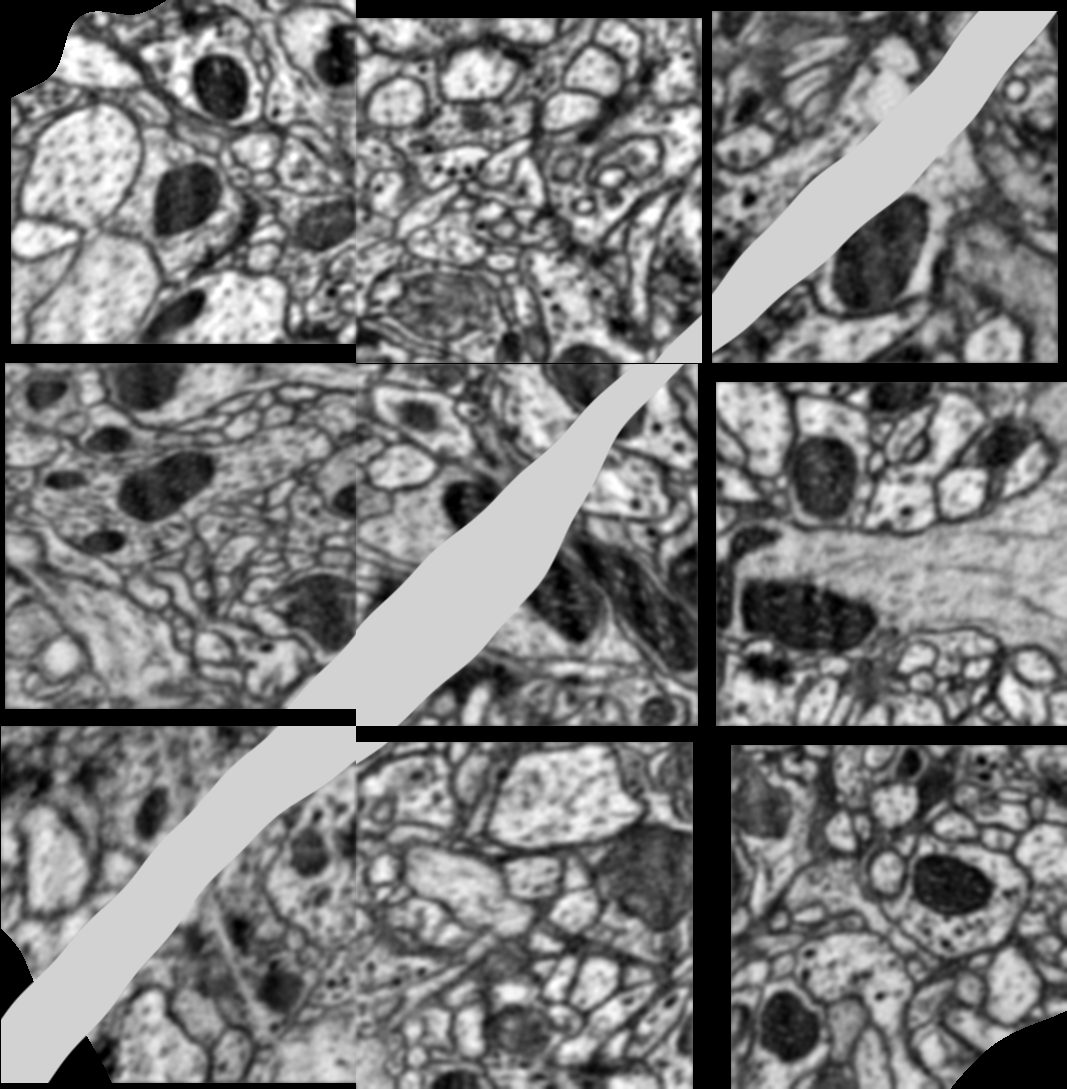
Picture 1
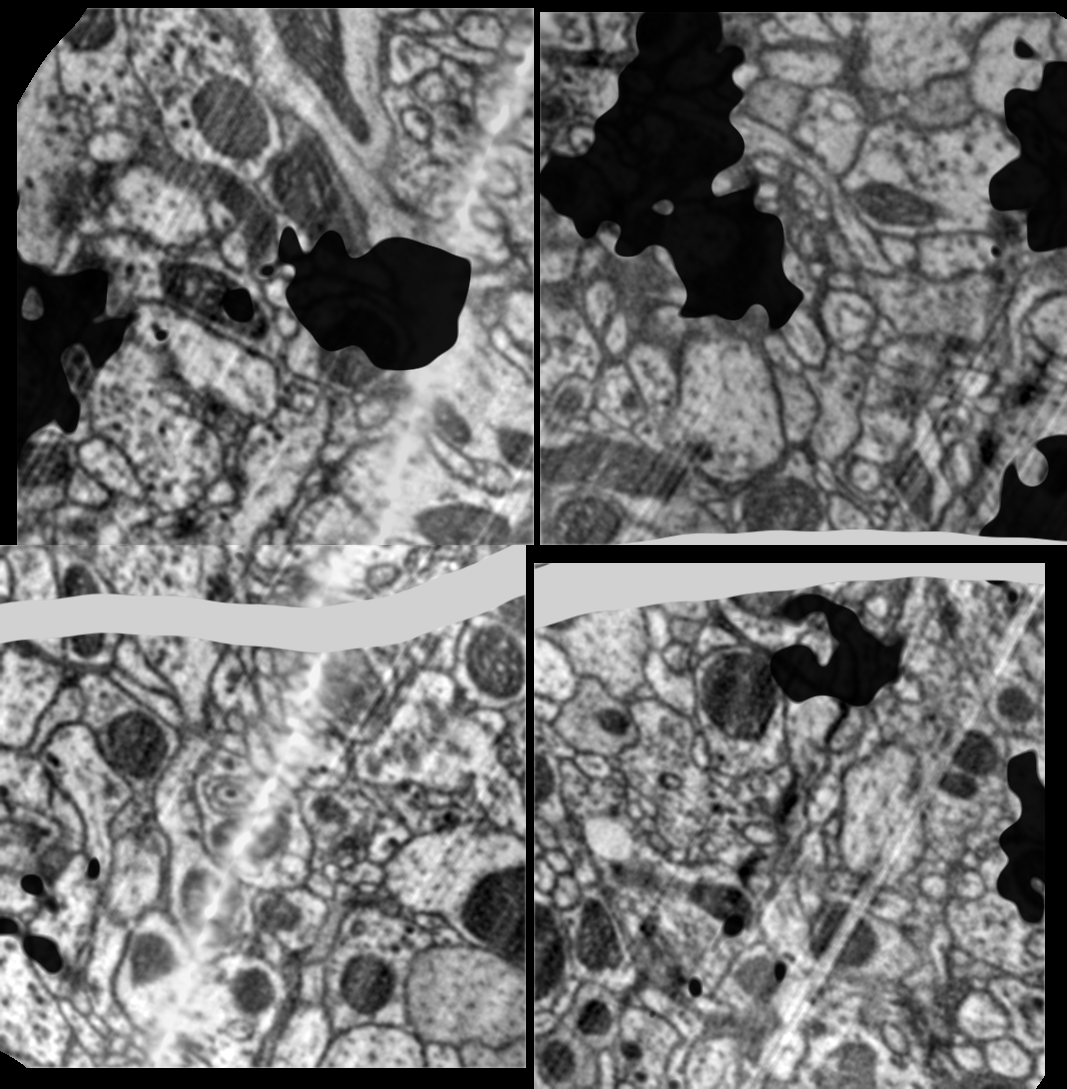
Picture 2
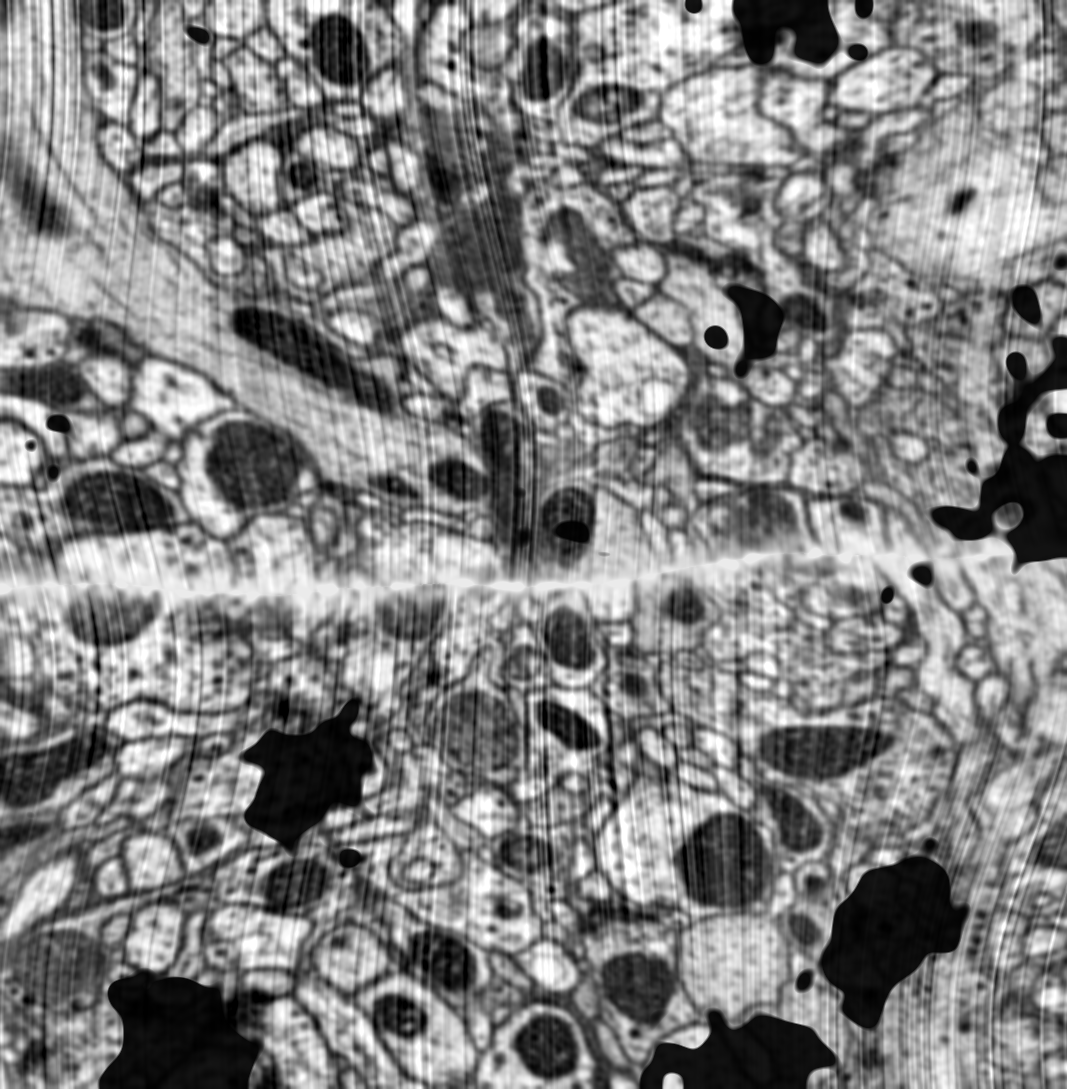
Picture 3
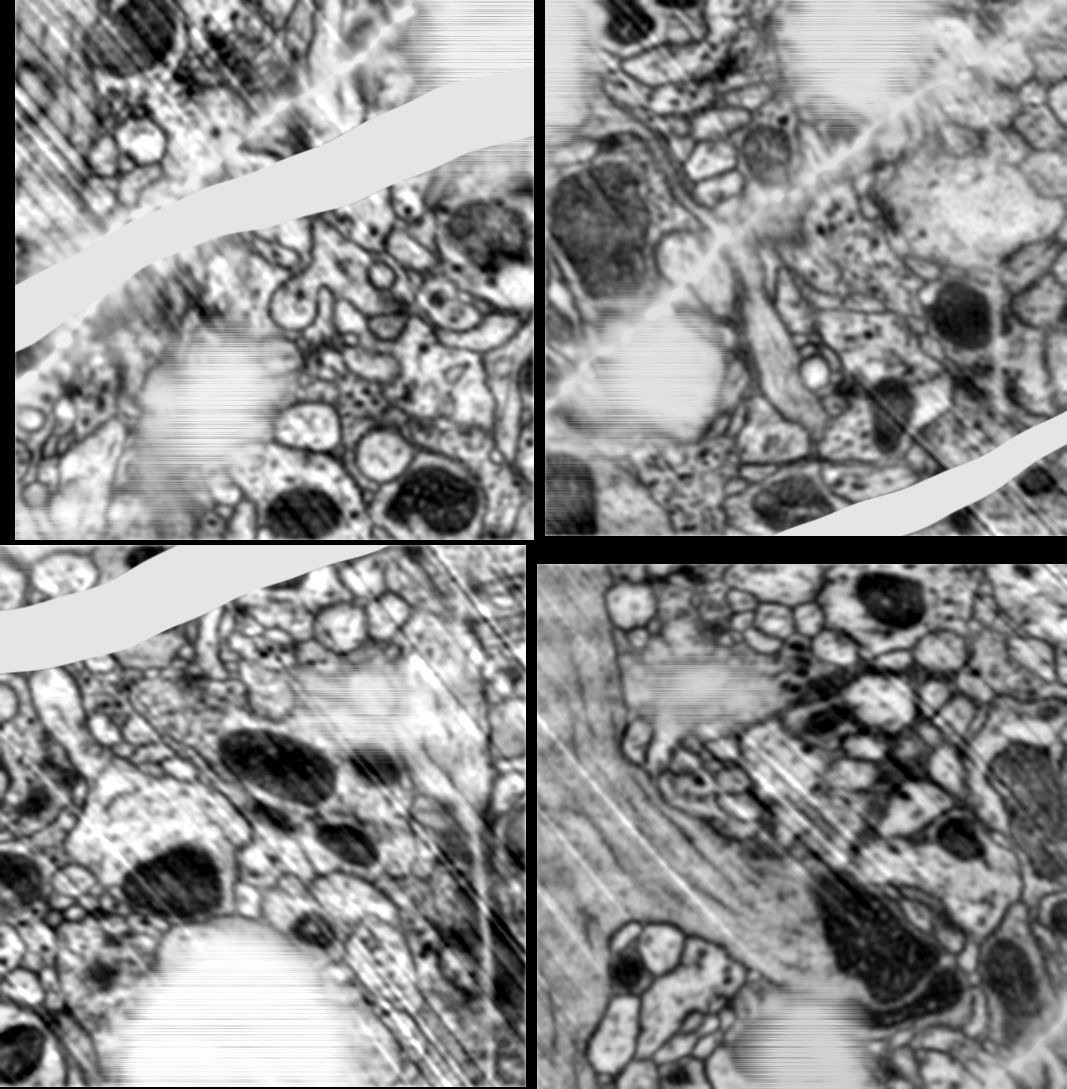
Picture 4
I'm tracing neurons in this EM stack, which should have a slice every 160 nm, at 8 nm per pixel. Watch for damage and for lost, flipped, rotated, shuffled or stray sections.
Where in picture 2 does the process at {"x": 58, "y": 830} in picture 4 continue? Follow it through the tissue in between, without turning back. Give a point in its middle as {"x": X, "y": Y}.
{"x": 338, "y": 819}

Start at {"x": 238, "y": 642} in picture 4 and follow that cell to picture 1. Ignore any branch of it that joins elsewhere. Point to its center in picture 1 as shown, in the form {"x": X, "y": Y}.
{"x": 231, "y": 558}

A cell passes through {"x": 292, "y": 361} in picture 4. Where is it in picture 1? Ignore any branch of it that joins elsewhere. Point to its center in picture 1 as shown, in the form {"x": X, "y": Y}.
{"x": 562, "y": 110}

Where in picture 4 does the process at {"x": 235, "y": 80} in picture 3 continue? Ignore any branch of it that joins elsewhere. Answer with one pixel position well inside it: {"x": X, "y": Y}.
{"x": 772, "y": 619}

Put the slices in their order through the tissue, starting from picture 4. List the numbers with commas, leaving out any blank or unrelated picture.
4, 1, 3, 2

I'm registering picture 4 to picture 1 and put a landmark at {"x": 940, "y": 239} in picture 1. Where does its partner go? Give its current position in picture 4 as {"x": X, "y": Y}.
{"x": 80, "y": 16}

